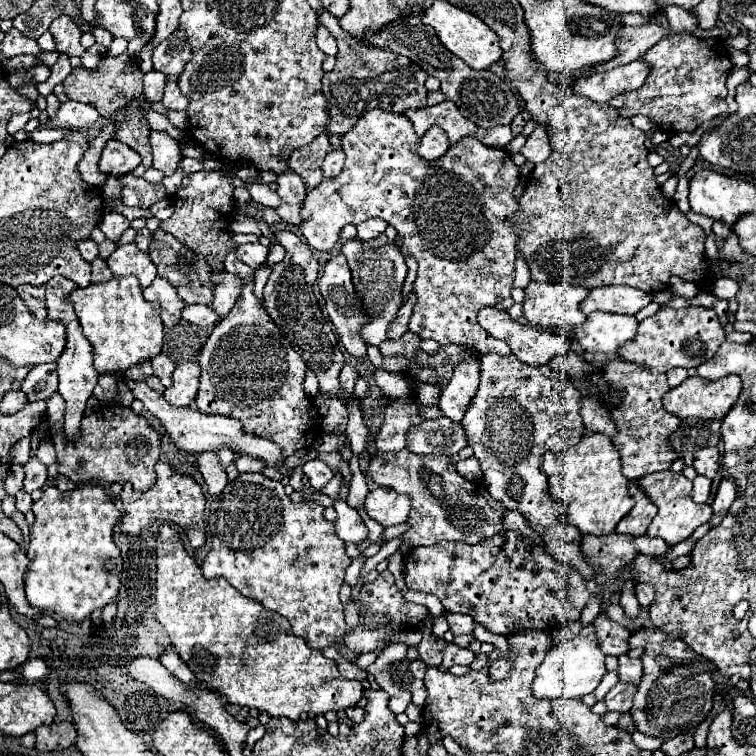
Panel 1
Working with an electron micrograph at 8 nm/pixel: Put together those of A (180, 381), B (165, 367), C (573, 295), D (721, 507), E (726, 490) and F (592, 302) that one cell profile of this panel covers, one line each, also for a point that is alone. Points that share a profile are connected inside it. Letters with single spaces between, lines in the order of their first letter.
A
B
C
D E
F

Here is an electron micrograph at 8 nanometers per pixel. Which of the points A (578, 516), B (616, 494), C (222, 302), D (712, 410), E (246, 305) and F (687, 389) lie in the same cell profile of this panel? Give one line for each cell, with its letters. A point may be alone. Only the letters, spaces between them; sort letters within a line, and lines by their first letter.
A B
C
D F
E

